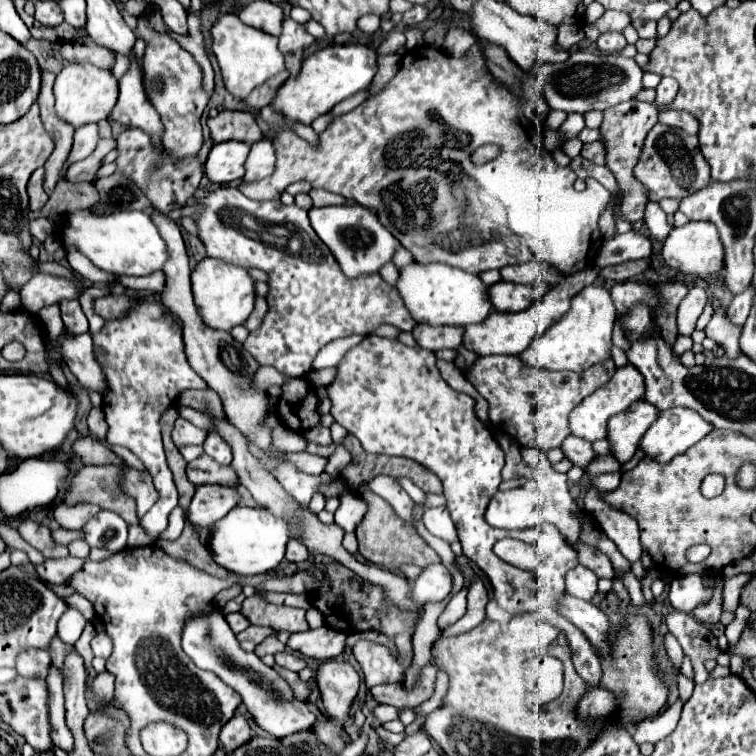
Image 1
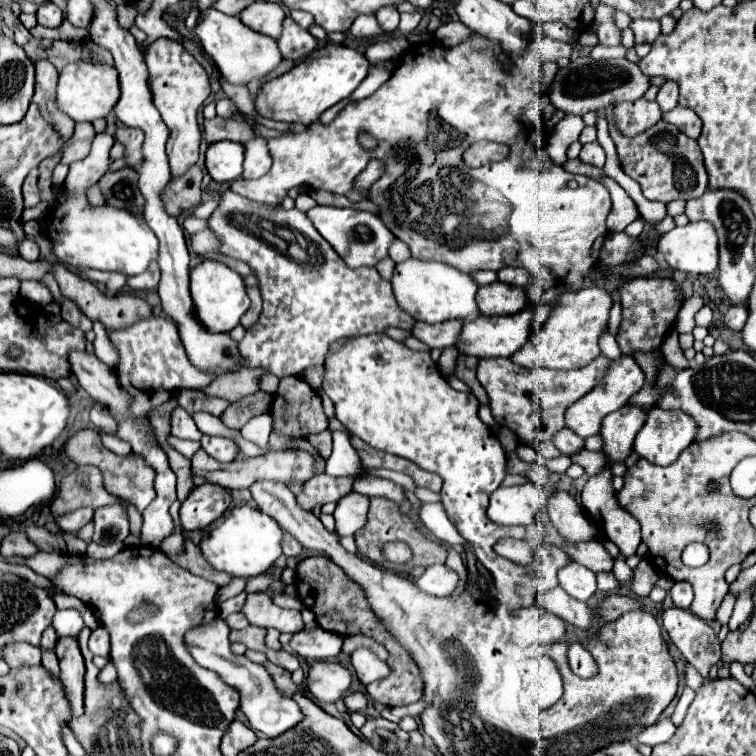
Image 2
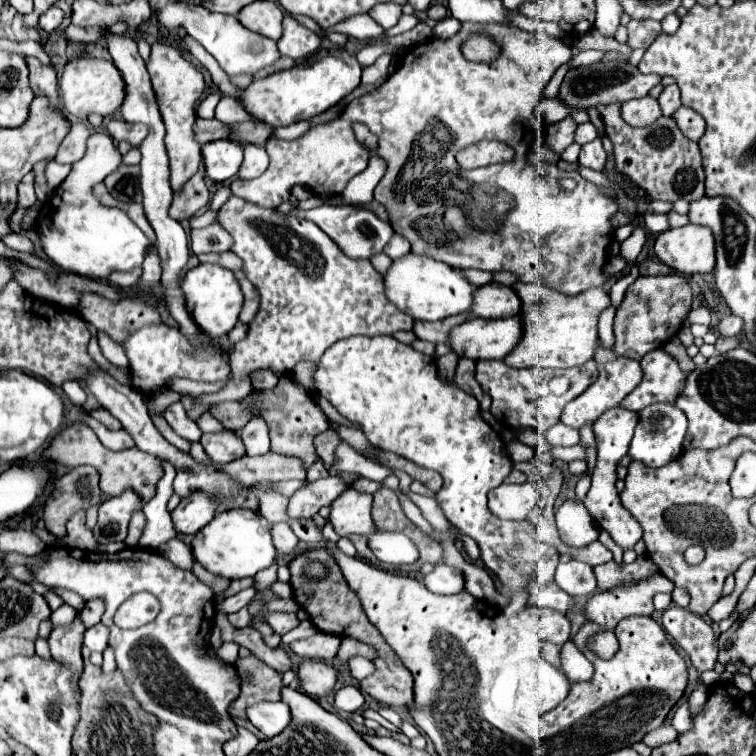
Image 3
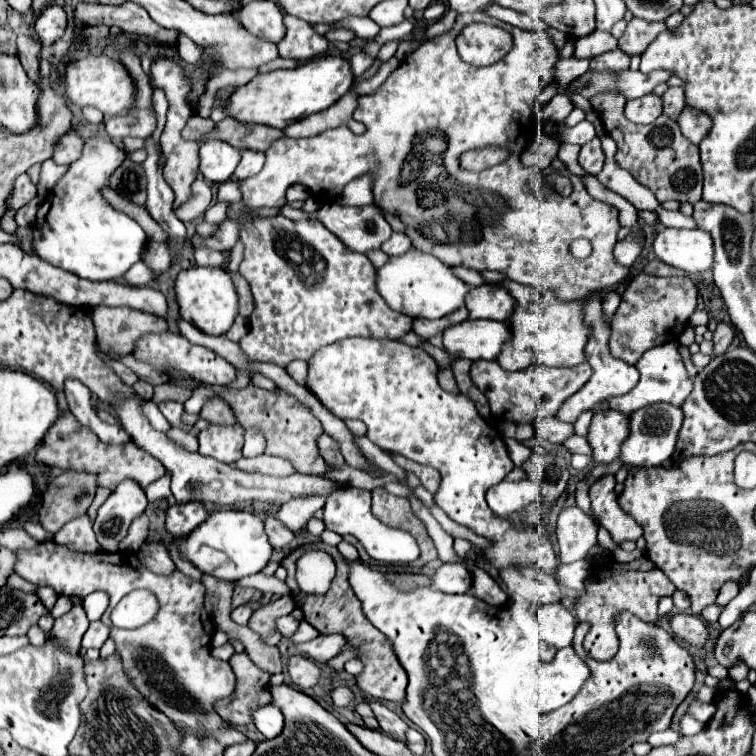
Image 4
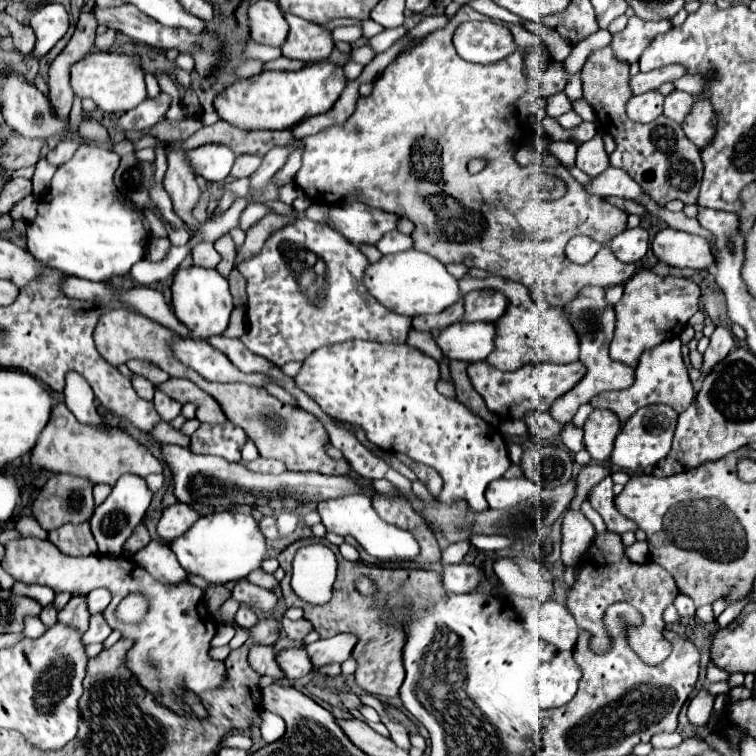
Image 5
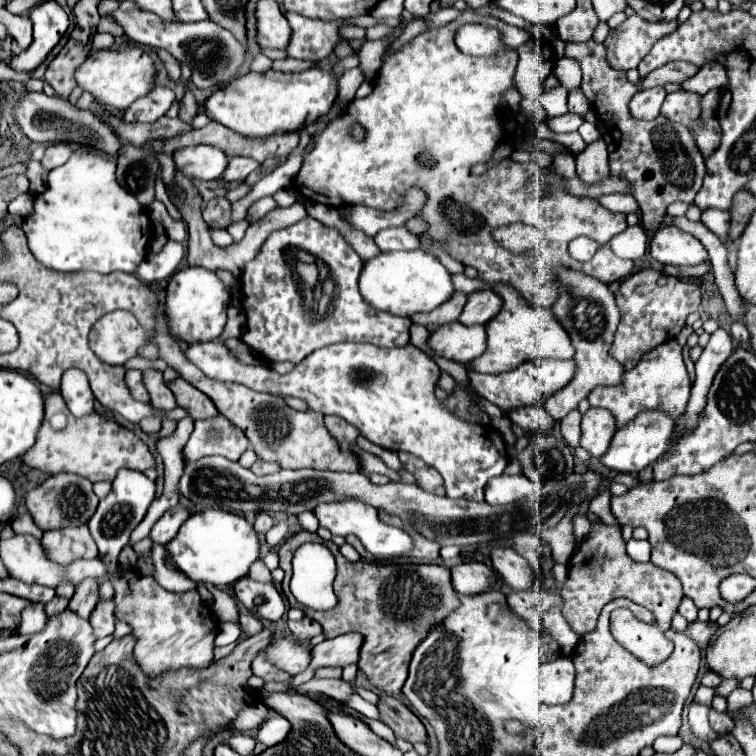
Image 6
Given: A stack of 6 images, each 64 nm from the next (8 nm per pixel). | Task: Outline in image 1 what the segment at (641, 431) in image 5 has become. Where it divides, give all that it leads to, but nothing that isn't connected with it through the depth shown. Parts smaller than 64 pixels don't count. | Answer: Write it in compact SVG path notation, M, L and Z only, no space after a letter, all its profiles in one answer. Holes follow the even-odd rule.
M670 408L660 412L658 420L644 434L640 448L656 462L670 462L712 430L712 424L690 408Z

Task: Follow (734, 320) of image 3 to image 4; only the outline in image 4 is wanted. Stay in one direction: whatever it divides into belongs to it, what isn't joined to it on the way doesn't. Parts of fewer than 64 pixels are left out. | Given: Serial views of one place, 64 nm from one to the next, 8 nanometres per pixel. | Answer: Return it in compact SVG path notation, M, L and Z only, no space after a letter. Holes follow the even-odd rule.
M718 322L714 330L714 354L722 354L736 334L736 326L732 322Z

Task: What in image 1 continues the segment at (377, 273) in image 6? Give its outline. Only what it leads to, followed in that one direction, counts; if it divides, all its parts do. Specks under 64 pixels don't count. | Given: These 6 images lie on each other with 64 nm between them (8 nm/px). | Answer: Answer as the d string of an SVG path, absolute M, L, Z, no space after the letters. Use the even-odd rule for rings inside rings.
M412 262L400 272L398 292L410 310L412 318L420 324L430 326L470 326L480 324L492 314L492 304L488 302L488 286L480 276L464 272L448 264L418 264Z

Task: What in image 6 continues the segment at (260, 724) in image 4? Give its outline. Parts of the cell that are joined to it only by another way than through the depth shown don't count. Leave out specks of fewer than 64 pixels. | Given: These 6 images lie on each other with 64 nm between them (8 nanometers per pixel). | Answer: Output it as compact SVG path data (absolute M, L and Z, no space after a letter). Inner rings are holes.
M272 716L268 718L262 726L260 726L260 732L258 732L258 740L264 744L264 746L274 746L278 742L282 742L286 738L290 730L290 724L288 720L280 718L280 716Z

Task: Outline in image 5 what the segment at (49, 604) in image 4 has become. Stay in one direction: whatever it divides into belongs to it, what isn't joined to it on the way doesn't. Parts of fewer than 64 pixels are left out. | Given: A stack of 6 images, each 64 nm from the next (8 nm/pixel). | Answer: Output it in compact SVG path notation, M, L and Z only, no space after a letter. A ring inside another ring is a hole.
M18 582L18 592L24 594L24 596L32 596L42 606L48 606L48 604L54 602L54 590L48 588L48 586L26 586L26 584Z

